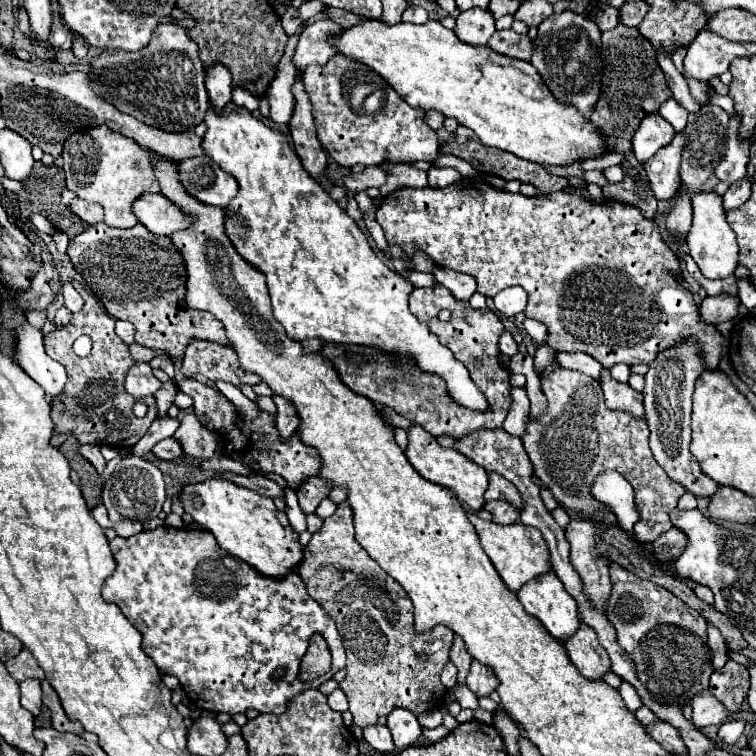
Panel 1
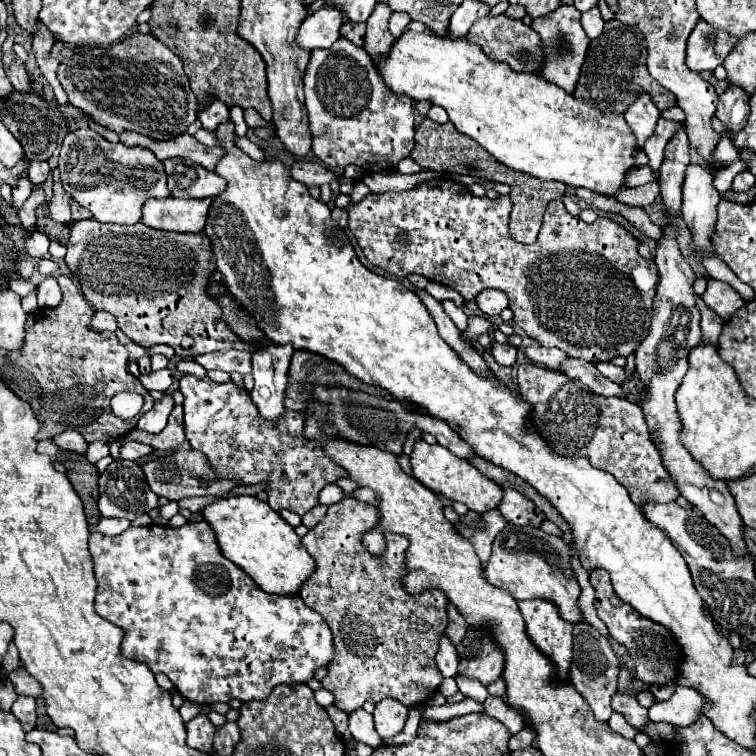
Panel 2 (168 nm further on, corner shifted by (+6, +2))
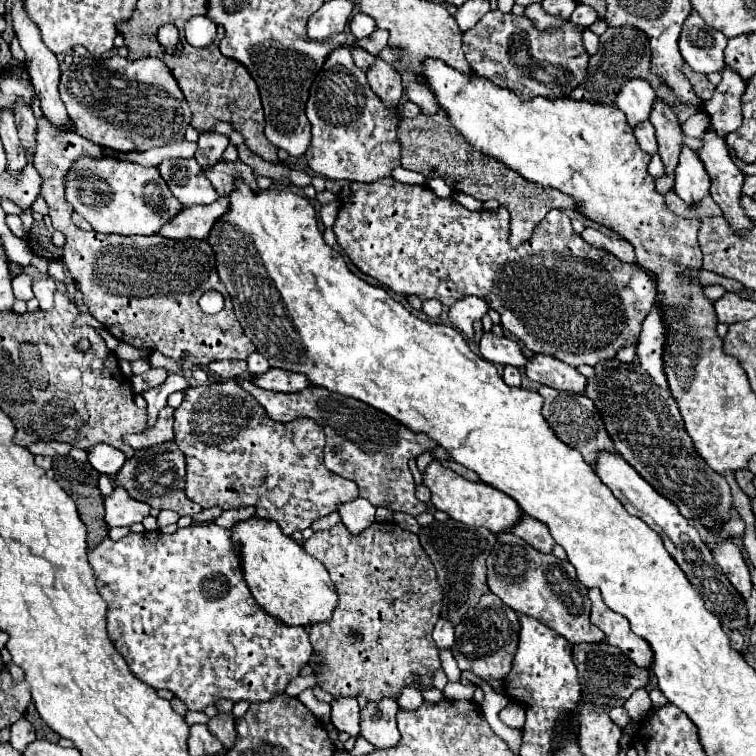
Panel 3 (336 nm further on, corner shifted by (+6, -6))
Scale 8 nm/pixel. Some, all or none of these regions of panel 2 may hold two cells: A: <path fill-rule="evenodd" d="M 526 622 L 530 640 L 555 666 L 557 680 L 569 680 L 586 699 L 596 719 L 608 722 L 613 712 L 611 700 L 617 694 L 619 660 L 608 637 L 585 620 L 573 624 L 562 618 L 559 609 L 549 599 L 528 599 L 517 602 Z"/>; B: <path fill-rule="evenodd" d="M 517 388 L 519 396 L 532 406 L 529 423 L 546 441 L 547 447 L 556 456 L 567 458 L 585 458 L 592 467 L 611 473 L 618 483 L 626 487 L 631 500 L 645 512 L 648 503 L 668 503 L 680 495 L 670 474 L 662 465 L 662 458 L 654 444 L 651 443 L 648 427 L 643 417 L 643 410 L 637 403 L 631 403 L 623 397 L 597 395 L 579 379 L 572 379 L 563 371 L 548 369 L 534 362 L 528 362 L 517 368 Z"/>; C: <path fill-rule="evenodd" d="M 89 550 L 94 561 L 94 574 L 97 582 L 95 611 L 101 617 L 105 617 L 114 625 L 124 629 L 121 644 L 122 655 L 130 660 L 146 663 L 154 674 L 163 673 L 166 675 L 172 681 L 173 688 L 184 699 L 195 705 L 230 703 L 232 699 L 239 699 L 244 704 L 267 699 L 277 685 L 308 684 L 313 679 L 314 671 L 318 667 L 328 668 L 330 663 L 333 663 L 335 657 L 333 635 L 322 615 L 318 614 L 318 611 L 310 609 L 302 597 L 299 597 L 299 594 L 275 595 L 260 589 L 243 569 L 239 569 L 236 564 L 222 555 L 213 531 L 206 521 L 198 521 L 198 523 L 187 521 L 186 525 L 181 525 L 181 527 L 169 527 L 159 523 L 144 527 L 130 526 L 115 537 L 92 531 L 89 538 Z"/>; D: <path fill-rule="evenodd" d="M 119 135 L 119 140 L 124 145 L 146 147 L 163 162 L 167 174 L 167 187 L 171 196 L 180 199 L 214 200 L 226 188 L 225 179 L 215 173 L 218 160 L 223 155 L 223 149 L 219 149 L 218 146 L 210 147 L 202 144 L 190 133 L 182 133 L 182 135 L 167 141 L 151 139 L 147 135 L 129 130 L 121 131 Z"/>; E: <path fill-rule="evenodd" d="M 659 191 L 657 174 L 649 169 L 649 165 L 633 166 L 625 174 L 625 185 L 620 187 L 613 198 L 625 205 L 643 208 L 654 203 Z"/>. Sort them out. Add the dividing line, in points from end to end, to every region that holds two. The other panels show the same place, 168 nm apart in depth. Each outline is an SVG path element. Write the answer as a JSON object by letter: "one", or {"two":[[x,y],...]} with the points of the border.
{"A":{"two":[[574,624],[572,628],[572,656],[568,668],[568,678]]},"B":"one","C":"one","D":{"two":[[163,162],[170,157],[181,157],[198,162],[214,170]]},"E":{"two":[[656,181],[652,180],[635,187],[625,184]]}}

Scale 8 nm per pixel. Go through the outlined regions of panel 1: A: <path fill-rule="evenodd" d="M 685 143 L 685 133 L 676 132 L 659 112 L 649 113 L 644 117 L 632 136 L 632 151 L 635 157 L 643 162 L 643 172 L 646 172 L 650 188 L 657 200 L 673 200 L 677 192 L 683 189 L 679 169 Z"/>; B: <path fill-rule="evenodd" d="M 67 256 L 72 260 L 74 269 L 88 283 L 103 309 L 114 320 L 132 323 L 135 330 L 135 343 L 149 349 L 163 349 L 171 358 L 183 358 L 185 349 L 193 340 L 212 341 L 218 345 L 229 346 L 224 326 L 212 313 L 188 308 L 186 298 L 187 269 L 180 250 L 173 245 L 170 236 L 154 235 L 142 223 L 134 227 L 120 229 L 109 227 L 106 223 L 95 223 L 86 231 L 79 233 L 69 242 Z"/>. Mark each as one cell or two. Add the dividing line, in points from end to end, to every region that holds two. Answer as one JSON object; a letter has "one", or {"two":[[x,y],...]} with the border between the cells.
{"A":{"two":[[677,132],[666,144],[658,148],[643,162]]},"B":"one"}

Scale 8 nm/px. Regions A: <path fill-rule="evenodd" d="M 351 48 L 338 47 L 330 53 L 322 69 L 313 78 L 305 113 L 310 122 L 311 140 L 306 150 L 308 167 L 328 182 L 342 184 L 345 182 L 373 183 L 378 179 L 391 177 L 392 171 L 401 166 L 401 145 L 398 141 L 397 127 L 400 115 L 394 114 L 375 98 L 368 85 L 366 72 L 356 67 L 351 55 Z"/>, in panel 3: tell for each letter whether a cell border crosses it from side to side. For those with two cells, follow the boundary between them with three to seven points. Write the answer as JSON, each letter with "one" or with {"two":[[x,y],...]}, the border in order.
{"A":"one"}

